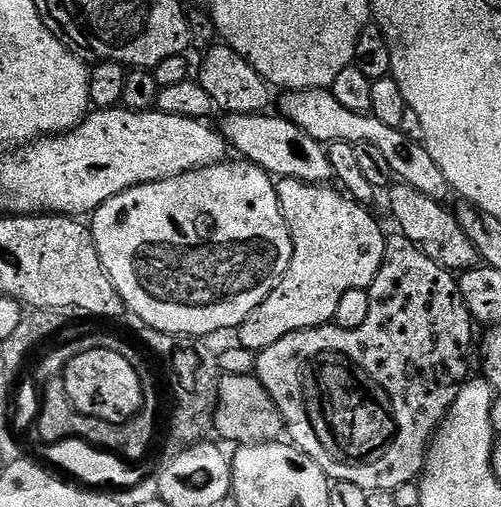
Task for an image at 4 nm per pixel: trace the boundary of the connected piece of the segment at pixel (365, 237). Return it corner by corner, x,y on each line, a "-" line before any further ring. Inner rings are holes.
282,179
276,184
279,206
289,227
289,235
293,239
293,255
285,275
277,283
274,291
255,308
249,319
245,319
245,323
238,327
238,344
256,355
265,351
265,347
273,347
277,339
285,339
285,335
332,324
337,315
337,302
345,296
345,291
368,290
378,278
387,246
385,232
383,233
382,227
375,222
374,215
367,210
370,208
351,200
338,188
331,188
330,184
310,185
297,179

